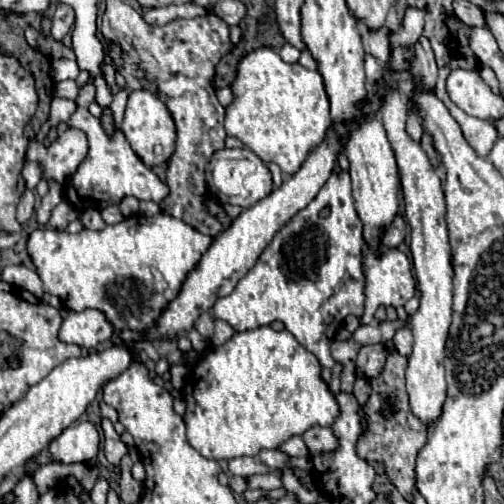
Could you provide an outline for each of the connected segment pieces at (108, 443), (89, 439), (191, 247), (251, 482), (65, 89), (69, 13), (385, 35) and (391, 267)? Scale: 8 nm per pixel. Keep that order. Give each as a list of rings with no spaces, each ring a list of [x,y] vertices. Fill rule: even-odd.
[[[102,417],[100,427],[102,427],[104,437],[106,437],[106,441],[104,441],[104,453],[106,453],[106,459],[108,459],[110,463],[120,463],[120,459],[128,453],[126,445],[120,441],[120,435],[114,431],[110,419]]]
[[[76,421],[56,437],[46,451],[40,453],[38,463],[88,463],[98,453],[98,431],[88,421]]]
[[[158,213],[154,217],[132,215],[116,225],[106,225],[102,231],[82,229],[76,235],[58,229],[34,229],[28,237],[26,249],[36,267],[38,277],[44,283],[44,291],[60,297],[66,309],[70,311],[98,309],[106,313],[106,321],[110,321],[110,325],[114,325],[114,329],[118,331],[132,329],[148,333],[150,329],[154,329],[156,319],[162,315],[168,303],[178,295],[186,275],[198,265],[200,257],[206,253],[210,243],[212,243],[210,237],[186,225],[184,221],[170,217],[168,213]],[[146,265],[154,265],[156,271],[162,273],[166,287],[156,289],[152,269],[146,269]]]
[[[257,474],[247,478],[248,479],[248,489],[265,489],[272,490],[282,487],[281,479],[273,474]]]
[[[76,81],[56,83],[54,95],[56,95],[56,97],[64,97],[64,99],[76,99],[76,95],[78,95],[78,85],[76,85]]]
[[[60,3],[52,17],[52,31],[50,31],[52,39],[62,41],[72,25],[74,25],[74,9],[70,9],[70,5]]]
[[[380,27],[376,31],[364,29],[362,43],[364,43],[364,51],[368,55],[374,55],[384,65],[390,61],[390,29],[388,27]]]
[[[368,249],[364,255],[364,275],[366,275],[366,311],[360,319],[362,325],[374,323],[374,311],[380,305],[390,305],[390,307],[398,309],[408,299],[414,297],[416,281],[412,277],[412,265],[400,249],[384,249],[384,253],[380,257],[372,249]]]

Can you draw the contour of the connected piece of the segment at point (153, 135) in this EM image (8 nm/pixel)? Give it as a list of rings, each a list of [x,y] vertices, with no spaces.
[[[132,91],[128,97],[128,107],[124,113],[124,121],[120,125],[120,129],[124,131],[130,147],[134,149],[134,153],[142,159],[144,165],[148,167],[156,167],[166,163],[174,149],[176,149],[176,127],[172,121],[170,111],[166,109],[166,105],[152,95],[150,91]]]

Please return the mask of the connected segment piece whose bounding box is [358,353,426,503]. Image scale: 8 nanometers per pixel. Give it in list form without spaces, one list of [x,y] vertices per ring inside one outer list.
[[[392,353],[382,373],[370,379],[372,393],[368,401],[364,403],[366,429],[358,439],[358,455],[364,457],[366,461],[382,461],[390,481],[396,485],[402,497],[408,503],[412,503],[414,501],[412,491],[416,487],[414,465],[416,465],[418,451],[426,445],[426,427],[420,423],[418,417],[414,417],[408,405],[408,393],[406,393],[406,383],[404,383],[406,363],[408,363],[406,357],[402,357],[400,353]]]

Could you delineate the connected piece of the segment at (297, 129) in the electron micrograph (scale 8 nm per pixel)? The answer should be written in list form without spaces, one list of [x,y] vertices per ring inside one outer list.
[[[270,47],[248,53],[236,67],[232,81],[234,99],[226,107],[226,133],[240,139],[264,163],[276,163],[282,173],[294,175],[310,151],[318,147],[332,125],[330,103],[318,71],[308,71],[300,63],[284,63]]]

